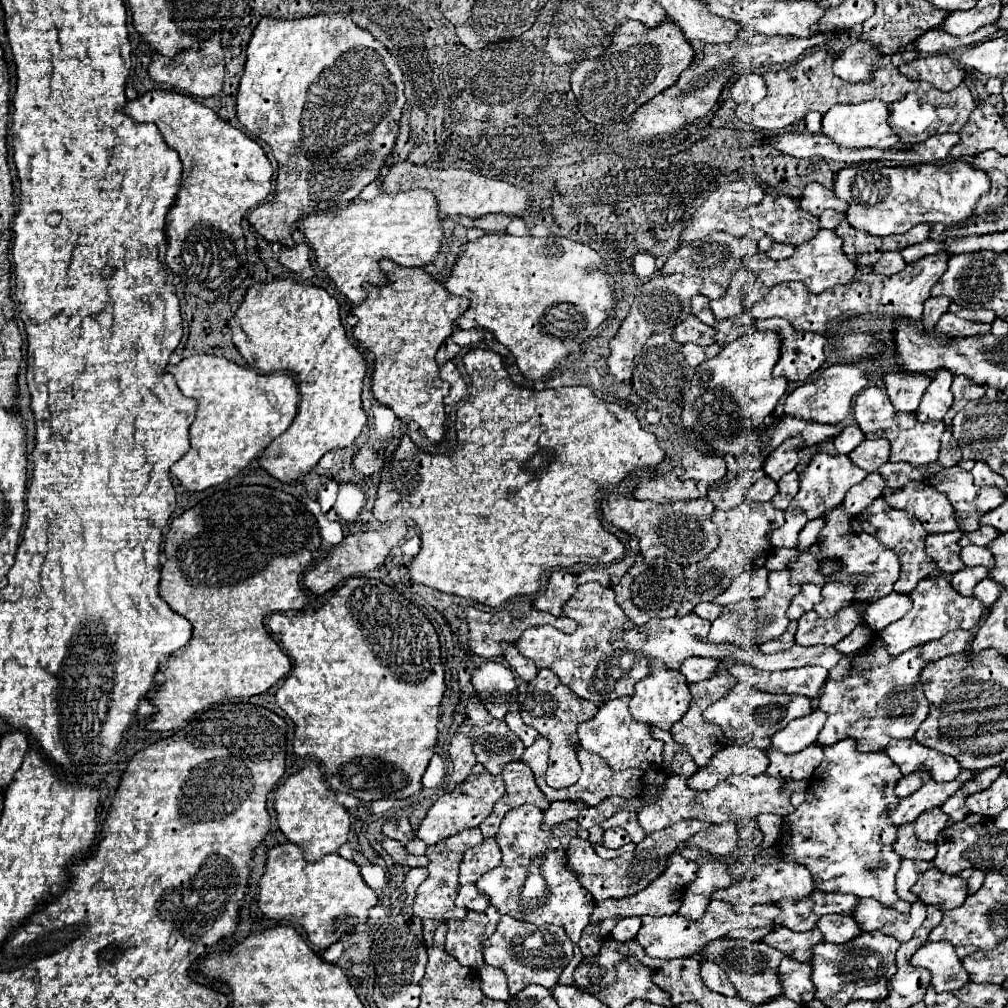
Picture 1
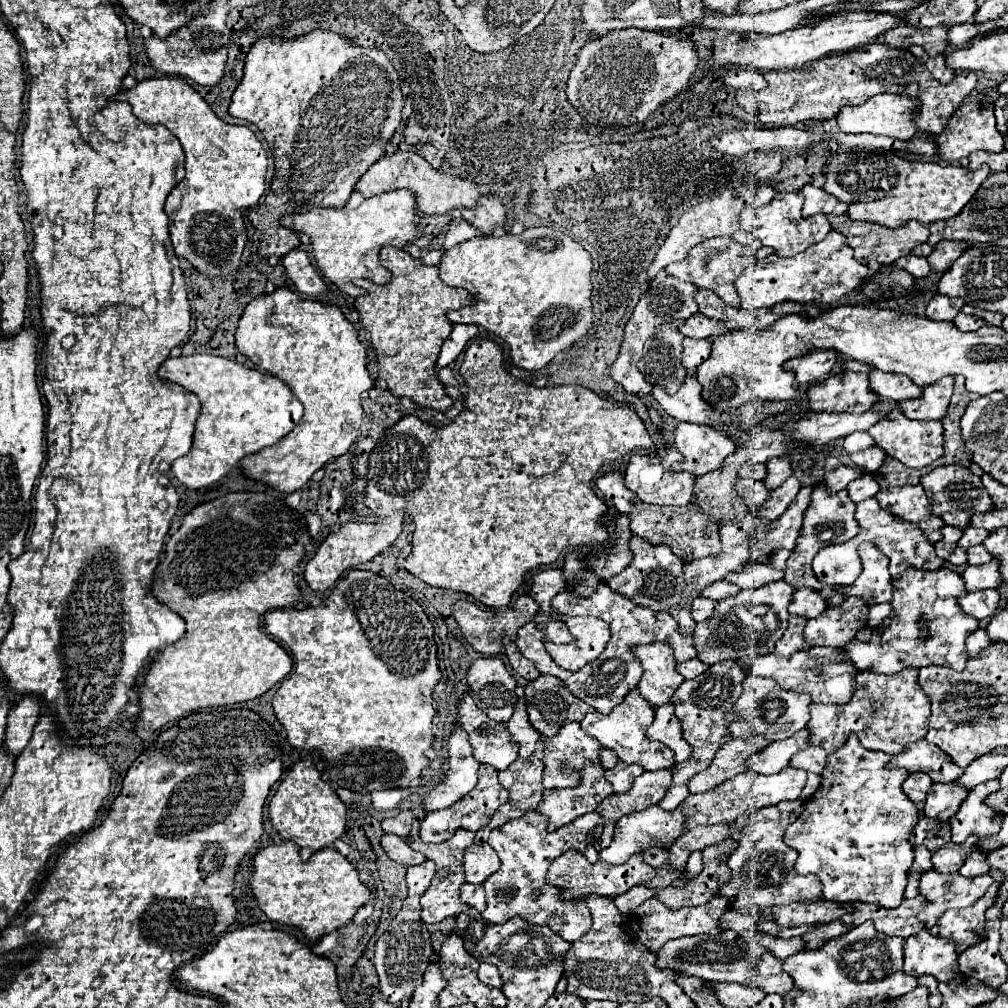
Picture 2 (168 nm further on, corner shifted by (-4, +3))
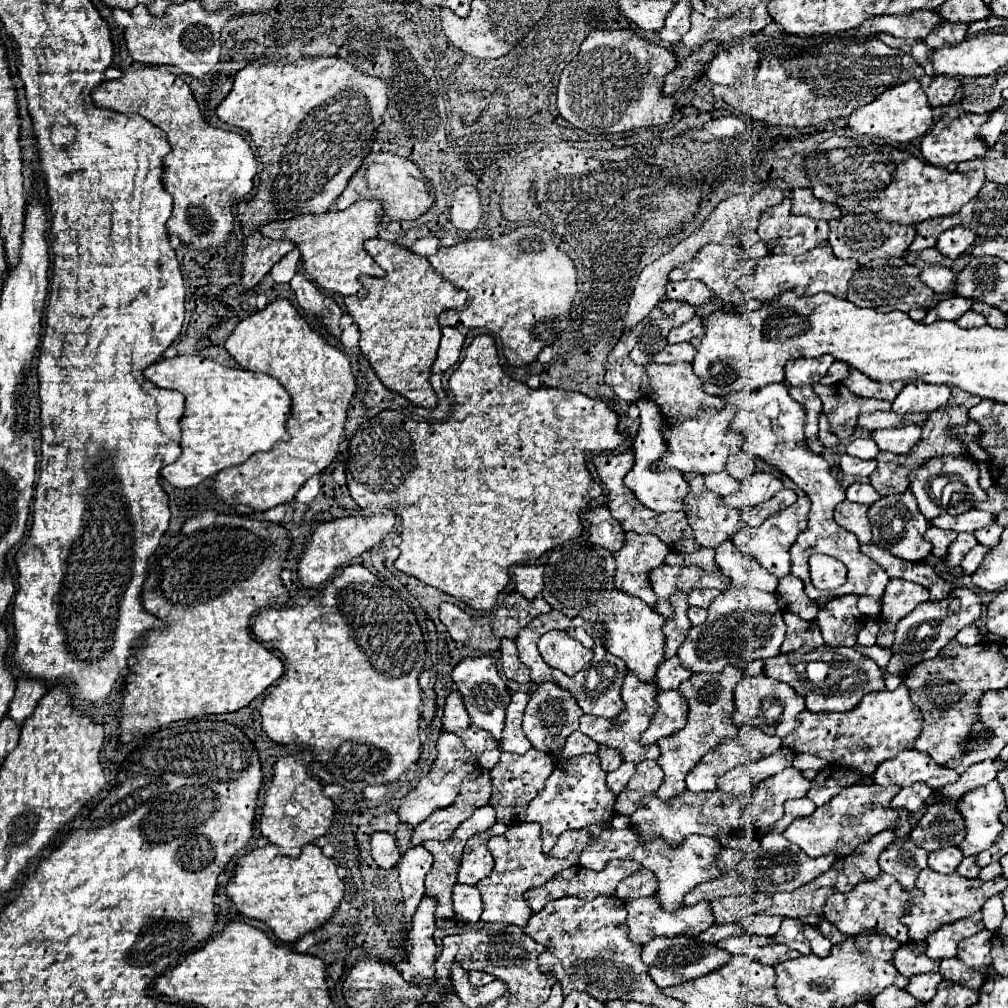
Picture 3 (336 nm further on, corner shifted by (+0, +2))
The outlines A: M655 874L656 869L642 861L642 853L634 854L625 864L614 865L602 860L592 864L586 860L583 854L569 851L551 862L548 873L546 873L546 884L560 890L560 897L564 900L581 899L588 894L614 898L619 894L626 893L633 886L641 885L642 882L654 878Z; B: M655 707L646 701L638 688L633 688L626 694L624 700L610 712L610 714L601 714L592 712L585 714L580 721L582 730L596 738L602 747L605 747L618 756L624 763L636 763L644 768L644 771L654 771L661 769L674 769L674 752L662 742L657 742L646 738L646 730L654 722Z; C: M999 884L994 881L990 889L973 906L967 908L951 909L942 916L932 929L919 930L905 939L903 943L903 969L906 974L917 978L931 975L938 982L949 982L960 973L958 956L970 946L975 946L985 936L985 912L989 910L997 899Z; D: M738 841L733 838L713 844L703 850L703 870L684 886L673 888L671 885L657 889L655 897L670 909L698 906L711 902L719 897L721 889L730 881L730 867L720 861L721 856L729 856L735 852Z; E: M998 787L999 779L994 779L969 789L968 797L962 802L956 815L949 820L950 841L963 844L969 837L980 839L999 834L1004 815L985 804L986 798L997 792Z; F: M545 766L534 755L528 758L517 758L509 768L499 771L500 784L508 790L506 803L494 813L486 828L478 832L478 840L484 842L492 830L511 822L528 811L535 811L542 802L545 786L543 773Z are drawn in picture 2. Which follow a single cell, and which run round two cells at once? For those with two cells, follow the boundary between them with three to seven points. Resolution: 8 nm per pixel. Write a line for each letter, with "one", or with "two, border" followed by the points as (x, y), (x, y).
A: one
B: one
C: two, border (929, 929), (936, 936), (947, 937), (954, 944), (954, 948), (959, 954)
D: one
E: one
F: one

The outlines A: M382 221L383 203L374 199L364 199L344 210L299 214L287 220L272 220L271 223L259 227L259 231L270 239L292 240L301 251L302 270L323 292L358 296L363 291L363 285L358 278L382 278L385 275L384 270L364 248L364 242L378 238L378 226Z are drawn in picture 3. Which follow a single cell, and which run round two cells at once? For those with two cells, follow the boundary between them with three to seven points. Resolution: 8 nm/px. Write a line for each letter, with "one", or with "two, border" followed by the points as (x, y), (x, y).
A: one

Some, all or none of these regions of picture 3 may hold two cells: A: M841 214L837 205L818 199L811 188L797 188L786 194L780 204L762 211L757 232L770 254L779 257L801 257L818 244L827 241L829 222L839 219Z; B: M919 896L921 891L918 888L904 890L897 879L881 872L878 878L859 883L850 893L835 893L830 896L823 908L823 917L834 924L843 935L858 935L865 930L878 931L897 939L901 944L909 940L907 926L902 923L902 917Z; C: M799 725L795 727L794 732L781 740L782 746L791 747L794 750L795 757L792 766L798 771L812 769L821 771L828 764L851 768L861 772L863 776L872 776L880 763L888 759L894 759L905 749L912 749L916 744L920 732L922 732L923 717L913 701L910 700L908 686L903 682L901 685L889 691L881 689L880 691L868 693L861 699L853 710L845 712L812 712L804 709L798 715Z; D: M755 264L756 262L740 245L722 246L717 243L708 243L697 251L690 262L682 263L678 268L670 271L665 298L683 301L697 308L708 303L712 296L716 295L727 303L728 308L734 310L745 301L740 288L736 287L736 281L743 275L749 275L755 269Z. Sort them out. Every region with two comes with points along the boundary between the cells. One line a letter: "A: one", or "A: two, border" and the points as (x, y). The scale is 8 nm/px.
A: two, border (789, 194), (791, 199), (790, 210), (794, 214), (823, 219), (828, 222)
B: one
C: two, border (795, 754), (807, 752), (819, 756), (829, 763)
D: two, border (669, 282), (697, 279), (703, 282), (714, 294)

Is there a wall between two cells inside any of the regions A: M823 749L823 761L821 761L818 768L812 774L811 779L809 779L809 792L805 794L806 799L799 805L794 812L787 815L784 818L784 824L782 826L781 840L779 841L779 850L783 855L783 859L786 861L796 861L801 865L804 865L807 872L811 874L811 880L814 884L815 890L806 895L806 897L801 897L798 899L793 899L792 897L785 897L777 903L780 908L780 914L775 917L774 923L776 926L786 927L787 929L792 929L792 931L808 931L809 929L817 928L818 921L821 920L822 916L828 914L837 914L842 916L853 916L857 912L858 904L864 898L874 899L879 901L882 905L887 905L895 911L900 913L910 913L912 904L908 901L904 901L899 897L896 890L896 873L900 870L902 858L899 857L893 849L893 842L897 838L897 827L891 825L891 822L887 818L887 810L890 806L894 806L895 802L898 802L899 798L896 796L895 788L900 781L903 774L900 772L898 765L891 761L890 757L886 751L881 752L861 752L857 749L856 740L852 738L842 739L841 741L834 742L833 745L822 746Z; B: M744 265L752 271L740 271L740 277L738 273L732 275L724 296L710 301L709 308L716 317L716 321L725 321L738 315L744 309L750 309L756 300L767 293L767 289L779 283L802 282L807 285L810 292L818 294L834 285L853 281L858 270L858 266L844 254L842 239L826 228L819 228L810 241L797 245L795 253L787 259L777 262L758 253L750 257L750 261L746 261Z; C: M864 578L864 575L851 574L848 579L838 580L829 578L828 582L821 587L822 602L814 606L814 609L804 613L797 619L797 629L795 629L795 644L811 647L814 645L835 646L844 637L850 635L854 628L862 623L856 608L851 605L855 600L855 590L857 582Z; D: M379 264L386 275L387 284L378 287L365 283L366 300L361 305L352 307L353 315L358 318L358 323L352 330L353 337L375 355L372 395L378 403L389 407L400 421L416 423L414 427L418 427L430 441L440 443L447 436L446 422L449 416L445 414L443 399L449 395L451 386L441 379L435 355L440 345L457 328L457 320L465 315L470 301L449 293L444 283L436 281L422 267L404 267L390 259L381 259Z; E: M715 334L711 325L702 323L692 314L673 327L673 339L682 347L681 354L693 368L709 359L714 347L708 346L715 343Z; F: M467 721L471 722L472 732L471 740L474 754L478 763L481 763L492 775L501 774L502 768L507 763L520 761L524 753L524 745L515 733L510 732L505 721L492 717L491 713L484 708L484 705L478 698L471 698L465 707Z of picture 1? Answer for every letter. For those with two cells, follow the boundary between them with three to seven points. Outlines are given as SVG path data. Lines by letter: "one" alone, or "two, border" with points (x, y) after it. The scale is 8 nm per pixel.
A: two, border (815, 890), (850, 893), (857, 896), (860, 900)
B: two, border (752, 270), (754, 277), (742, 290), (742, 304), (746, 308)
C: two, border (850, 605), (848, 604), (841, 608), (833, 617), (828, 619), (823, 619), (813, 609)
D: one
E: two, border (680, 345), (686, 342), (693, 342), (708, 347)
F: one

